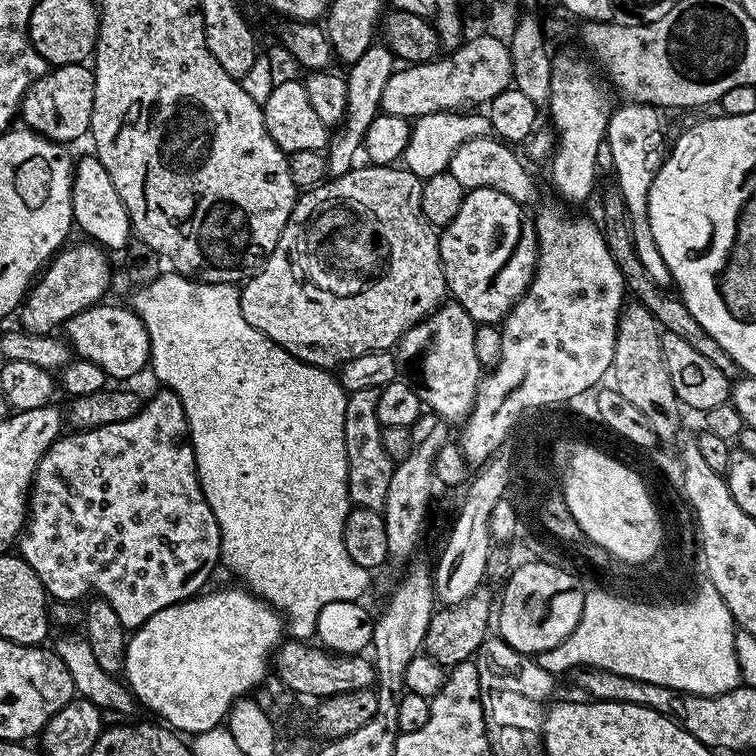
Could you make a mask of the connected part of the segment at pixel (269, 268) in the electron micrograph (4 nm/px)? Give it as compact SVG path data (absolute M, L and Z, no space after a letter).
M373 164L360 168L353 167L344 176L329 179L309 192L303 193L297 199L288 225L282 230L274 250L266 257L258 271L243 285L240 292L240 313L266 338L270 338L278 346L282 346L291 356L297 356L304 364L313 364L316 368L325 370L339 369L347 360L358 358L367 352L382 352L392 350L399 345L400 337L410 330L419 320L426 317L435 308L445 303L448 283L444 280L444 267L440 261L440 242L437 229L424 220L422 214L422 181L409 168Z

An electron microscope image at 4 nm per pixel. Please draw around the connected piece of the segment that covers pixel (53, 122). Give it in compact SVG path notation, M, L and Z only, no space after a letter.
M89 65L53 67L38 82L31 84L21 100L18 112L23 125L65 146L71 145L71 140L85 139L91 131L95 85L95 71Z

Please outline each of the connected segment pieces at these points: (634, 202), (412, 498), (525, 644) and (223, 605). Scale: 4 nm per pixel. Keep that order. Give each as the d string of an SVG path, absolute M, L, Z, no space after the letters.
M624 102L620 109L614 111L608 118L606 133L606 156L612 159L612 168L616 171L618 193L624 200L628 215L628 227L632 229L632 241L638 258L642 258L642 266L646 266L646 274L658 282L658 286L666 289L673 287L670 266L662 258L662 250L658 250L658 242L654 242L654 230L650 230L648 217L648 195L650 186L664 165L666 159L666 144L664 148L664 120L661 109L651 104Z
M422 414L412 423L413 448L406 458L397 463L392 470L390 490L386 490L386 502L382 515L386 522L386 546L388 564L407 565L413 559L416 547L420 544L420 535L424 532L424 523L428 520L428 507L432 504L432 484L434 485L434 458L442 446L449 443L449 421L435 414Z
M535 560L532 563L520 566L519 569L508 578L503 585L504 597L499 597L498 612L500 608L500 628L498 634L514 650L525 654L539 654L558 646L578 626L578 618L582 618L582 606L584 605L585 585L580 585L576 576L567 572L567 567L558 565L546 565L542 561Z
M237 586L237 588L220 588L217 592L208 590L193 599L181 600L178 604L172 604L168 608L158 610L158 614L154 614L145 624L141 624L139 628L135 629L128 636L128 649L124 655L123 675L125 677L128 676L126 684L133 697L139 703L141 700L150 711L157 712L161 716L159 719L165 725L171 726L180 734L185 734L184 732L189 732L189 734L205 732L211 728L221 727L222 721L228 715L228 711L232 709L232 704L238 699L247 697L251 693L248 692L251 688L256 688L263 682L264 675L270 672L270 661L273 659L273 653L281 643L281 640L282 617L267 601L261 599L259 596L253 595L252 592L243 586Z

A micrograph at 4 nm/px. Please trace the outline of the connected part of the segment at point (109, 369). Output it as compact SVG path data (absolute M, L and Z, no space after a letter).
M108 303L94 304L74 314L62 325L62 332L79 359L96 363L113 381L128 382L131 376L149 367L152 344L148 340L146 326L131 307Z

